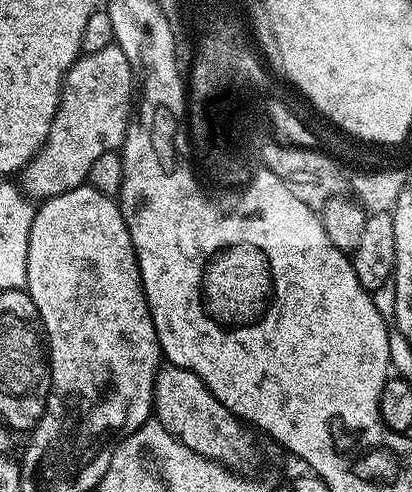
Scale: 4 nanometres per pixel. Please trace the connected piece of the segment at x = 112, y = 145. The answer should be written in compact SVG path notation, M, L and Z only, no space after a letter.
M116 43L103 47L103 51L78 57L65 76L61 102L44 147L19 174L21 192L40 203L86 184L91 163L95 163L99 155L120 150L134 112L135 71Z

